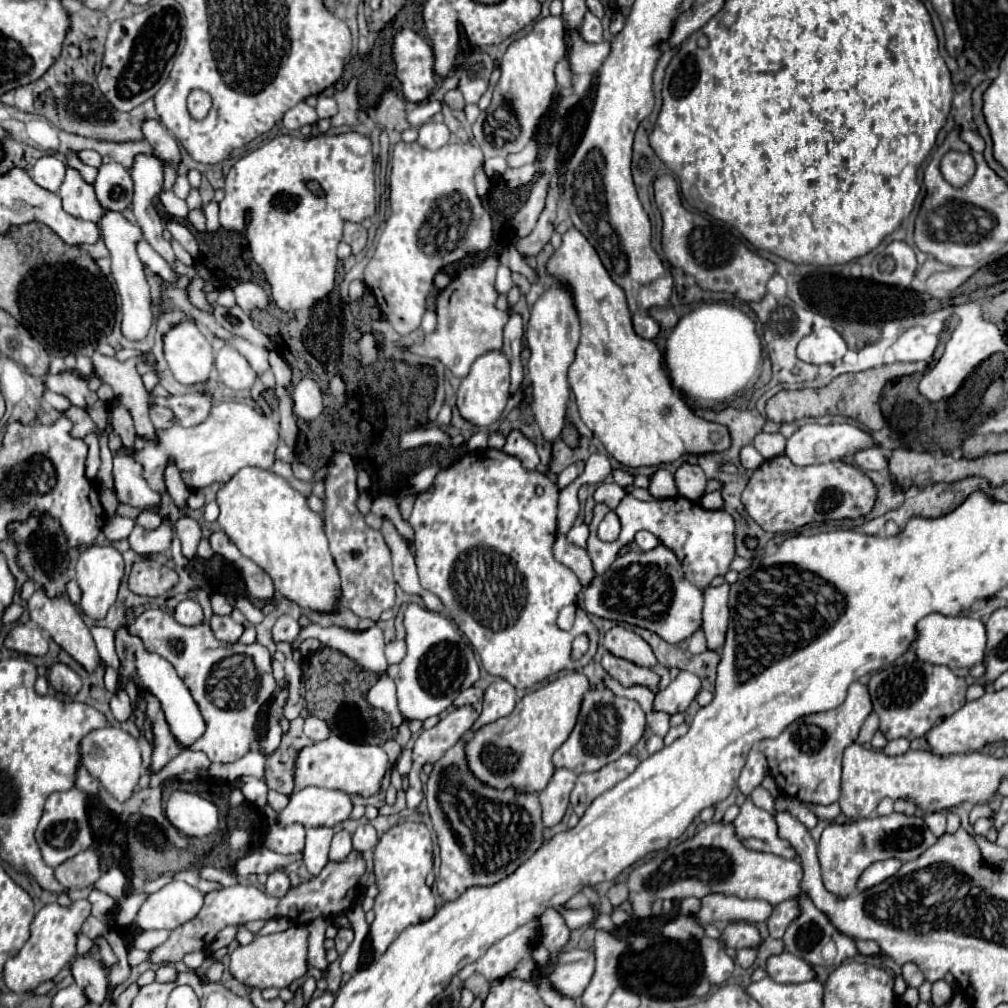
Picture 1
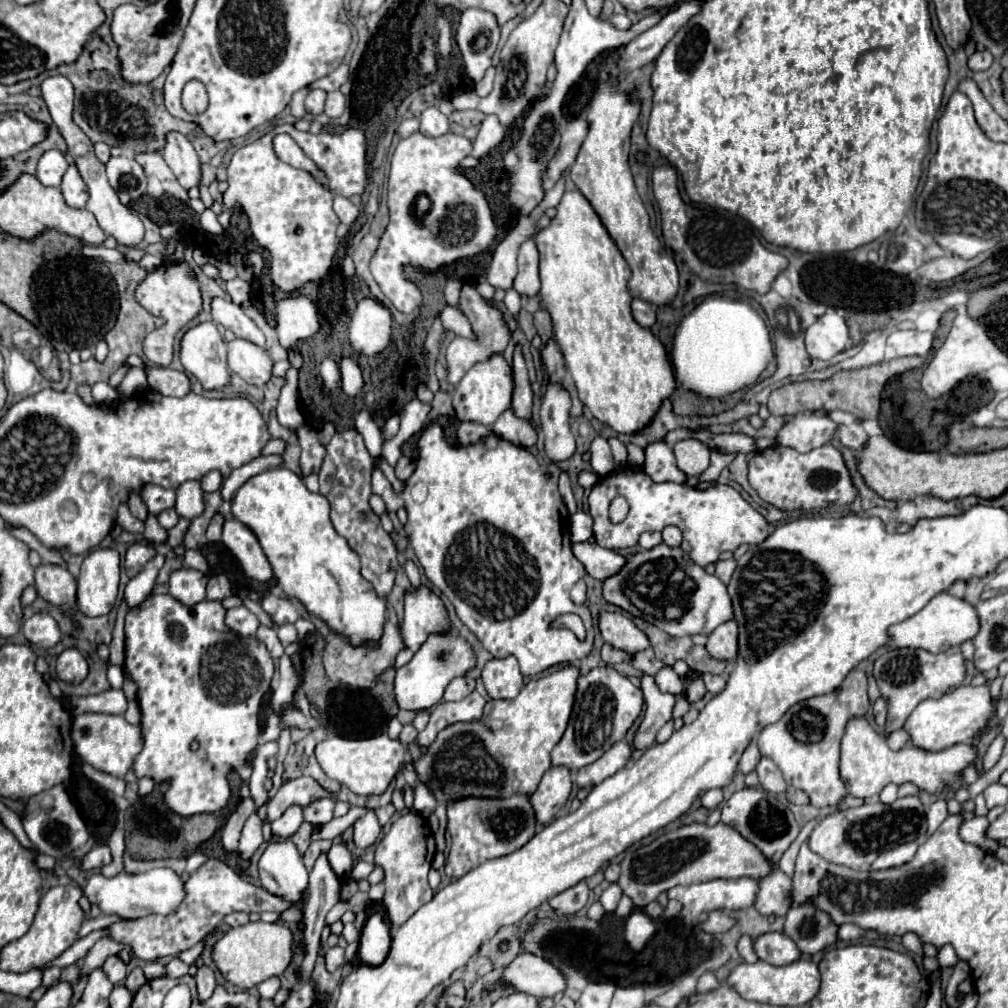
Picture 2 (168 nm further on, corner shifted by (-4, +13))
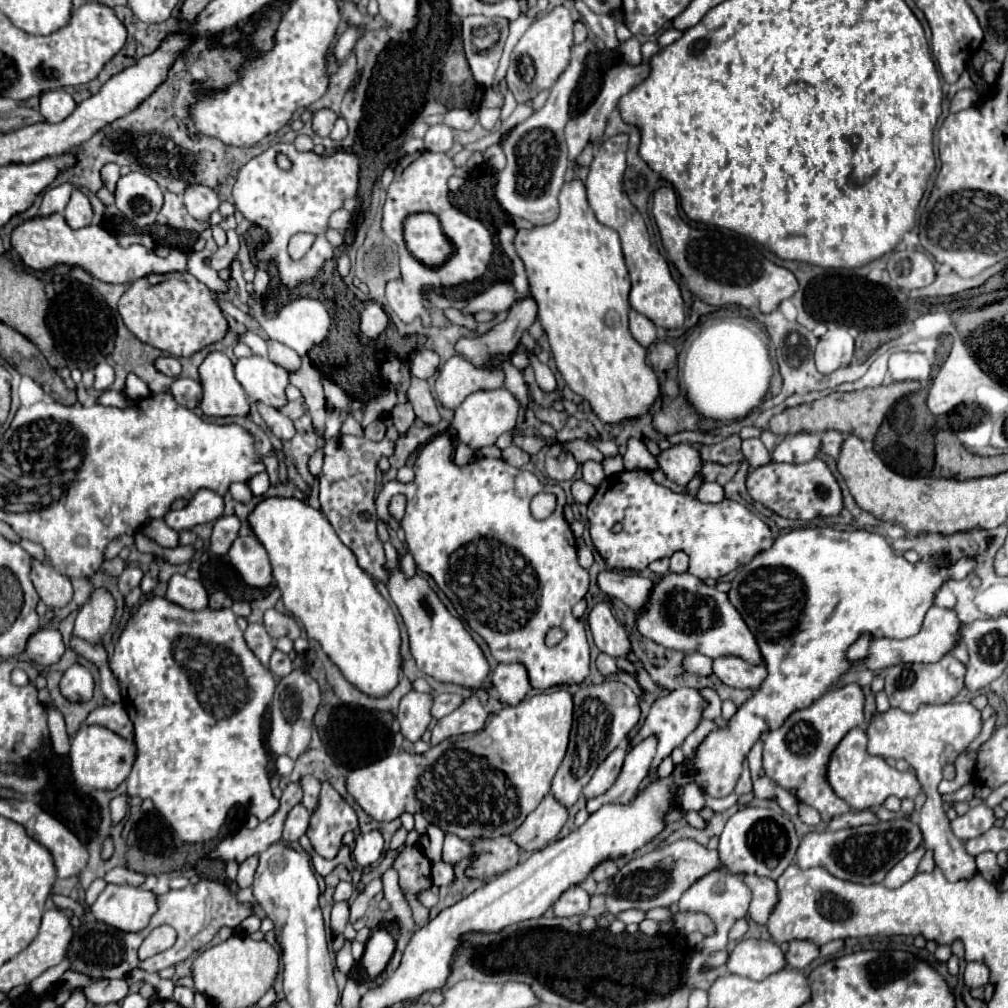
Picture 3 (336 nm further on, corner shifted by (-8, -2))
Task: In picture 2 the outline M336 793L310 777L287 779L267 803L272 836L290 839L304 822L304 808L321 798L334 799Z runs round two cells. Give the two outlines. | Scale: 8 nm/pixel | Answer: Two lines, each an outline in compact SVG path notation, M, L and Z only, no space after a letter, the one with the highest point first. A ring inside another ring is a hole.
M314 778L287 779L267 803L268 820L274 822L293 805L304 809L321 798L334 799L334 796L336 793L323 788Z
M293 805L285 811L281 817L270 822L272 828L272 836L277 839L290 839L304 822L304 809L301 806Z

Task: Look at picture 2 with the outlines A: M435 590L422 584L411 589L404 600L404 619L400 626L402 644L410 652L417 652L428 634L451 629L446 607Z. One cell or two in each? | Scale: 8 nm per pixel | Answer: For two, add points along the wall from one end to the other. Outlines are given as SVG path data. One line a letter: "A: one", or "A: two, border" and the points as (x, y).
A: one

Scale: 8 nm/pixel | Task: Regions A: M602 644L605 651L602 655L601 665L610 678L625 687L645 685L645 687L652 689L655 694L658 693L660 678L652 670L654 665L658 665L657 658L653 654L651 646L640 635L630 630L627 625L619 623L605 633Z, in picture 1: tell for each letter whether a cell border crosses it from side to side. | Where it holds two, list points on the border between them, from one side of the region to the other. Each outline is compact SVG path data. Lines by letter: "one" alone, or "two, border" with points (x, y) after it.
A: two, border (605, 651), (641, 666), (651, 668)

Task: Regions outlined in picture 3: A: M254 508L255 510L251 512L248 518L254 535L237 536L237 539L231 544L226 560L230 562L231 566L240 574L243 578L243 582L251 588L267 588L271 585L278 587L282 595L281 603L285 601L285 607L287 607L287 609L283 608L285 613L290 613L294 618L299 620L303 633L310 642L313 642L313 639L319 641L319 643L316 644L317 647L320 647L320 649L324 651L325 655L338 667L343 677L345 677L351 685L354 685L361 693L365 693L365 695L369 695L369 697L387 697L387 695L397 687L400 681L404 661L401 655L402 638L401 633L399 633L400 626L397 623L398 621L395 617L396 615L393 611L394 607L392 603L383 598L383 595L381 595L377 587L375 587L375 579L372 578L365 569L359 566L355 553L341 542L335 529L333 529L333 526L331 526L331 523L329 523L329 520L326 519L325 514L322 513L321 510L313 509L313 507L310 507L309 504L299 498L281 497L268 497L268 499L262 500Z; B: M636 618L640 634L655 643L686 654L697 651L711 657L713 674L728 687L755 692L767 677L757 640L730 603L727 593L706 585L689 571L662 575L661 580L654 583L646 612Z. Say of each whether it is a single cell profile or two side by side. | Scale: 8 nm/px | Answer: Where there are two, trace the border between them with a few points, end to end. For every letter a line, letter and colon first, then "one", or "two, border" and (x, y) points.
A: two, border (253, 535), (267, 553), (273, 584)
B: two, border (713, 660), (719, 656), (729, 655), (742, 658), (753, 665), (763, 665)

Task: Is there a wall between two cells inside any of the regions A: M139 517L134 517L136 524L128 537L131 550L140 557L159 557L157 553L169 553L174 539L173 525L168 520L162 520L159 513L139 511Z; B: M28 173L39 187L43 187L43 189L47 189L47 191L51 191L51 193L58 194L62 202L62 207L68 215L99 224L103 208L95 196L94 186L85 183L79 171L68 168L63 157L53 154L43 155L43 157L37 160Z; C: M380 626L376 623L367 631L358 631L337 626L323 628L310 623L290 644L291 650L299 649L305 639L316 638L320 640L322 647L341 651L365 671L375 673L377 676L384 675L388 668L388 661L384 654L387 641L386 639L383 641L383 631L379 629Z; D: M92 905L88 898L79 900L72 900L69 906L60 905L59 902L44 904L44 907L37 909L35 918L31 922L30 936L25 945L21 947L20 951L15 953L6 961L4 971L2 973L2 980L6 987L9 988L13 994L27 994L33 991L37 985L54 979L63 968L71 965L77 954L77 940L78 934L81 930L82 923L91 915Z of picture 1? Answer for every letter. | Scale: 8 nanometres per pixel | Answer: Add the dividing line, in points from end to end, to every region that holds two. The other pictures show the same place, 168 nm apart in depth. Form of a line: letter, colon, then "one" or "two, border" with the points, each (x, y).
A: two, border (162, 520), (161, 524), (154, 529), (136, 526)
B: two, border (68, 168), (58, 188), (58, 193)
C: one
D: one

